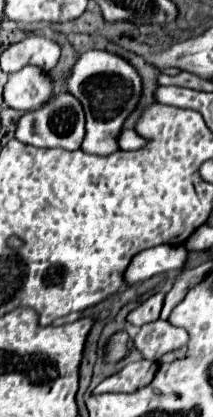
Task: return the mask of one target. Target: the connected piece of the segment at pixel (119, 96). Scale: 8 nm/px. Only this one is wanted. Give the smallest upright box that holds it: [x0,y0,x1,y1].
[64,50,140,154]

